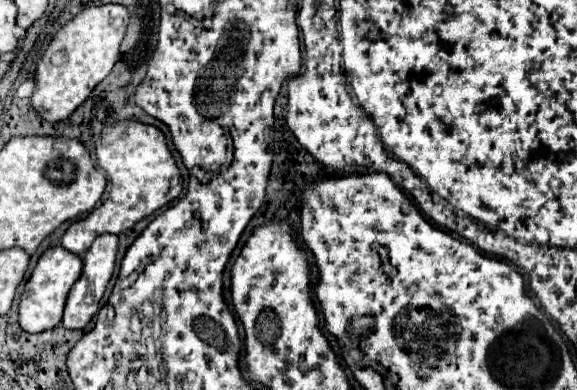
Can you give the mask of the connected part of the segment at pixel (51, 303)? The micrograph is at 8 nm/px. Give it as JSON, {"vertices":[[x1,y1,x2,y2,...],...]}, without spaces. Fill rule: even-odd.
{"vertices":[[50,246,40,258,38,264,28,278,24,292,20,296,20,308,18,308,18,324,30,334,38,334,44,330,52,330,62,320,62,310,66,304,66,296,72,288,72,284,78,280,82,272,82,258,68,252,62,246]]}

